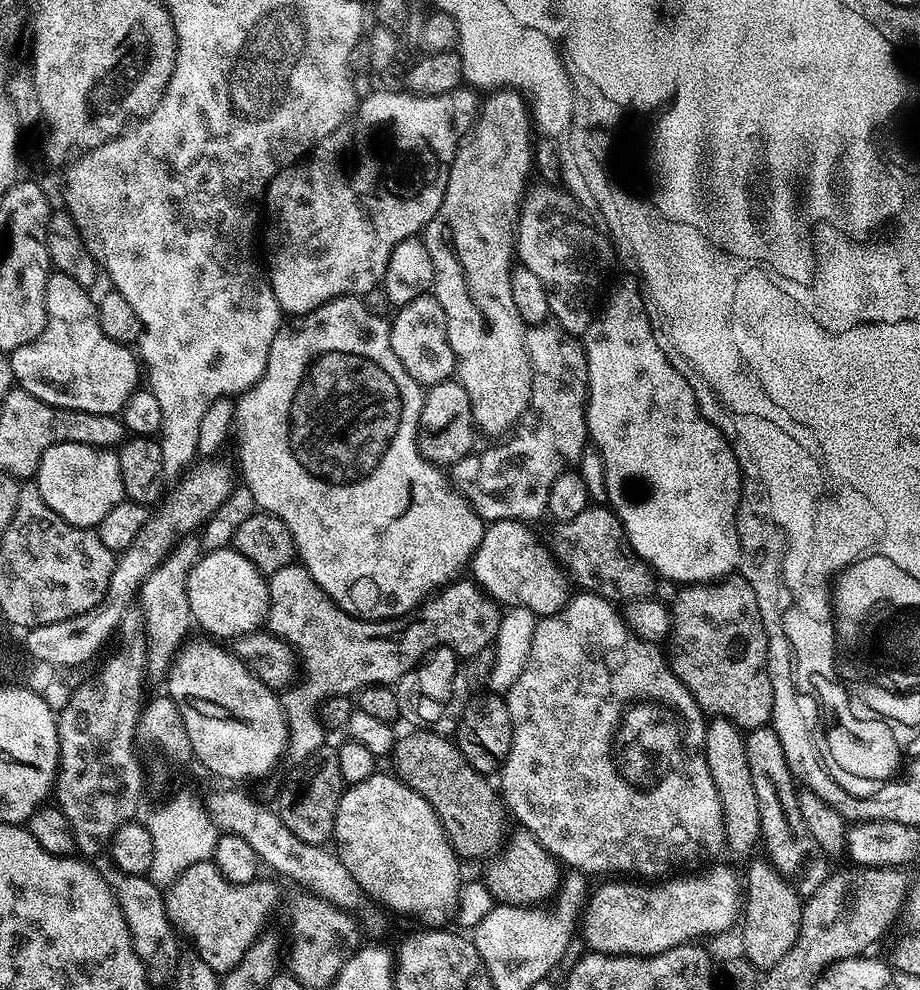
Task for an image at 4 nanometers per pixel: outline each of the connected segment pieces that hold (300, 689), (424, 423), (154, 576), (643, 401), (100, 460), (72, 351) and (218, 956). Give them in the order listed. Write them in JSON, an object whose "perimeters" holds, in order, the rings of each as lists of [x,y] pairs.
{"perimeters":[[[[299,562],[290,566],[282,566],[268,582],[268,619],[267,631],[280,640],[285,640],[298,657],[299,667],[304,668],[304,677],[297,679],[287,689],[283,697],[282,707],[286,713],[290,739],[286,749],[289,757],[303,761],[318,751],[321,741],[316,741],[322,733],[320,723],[320,705],[335,696],[352,696],[366,684],[391,684],[415,668],[433,648],[443,646],[453,648],[461,658],[476,656],[487,649],[495,641],[502,615],[501,605],[497,604],[479,584],[468,578],[460,578],[451,584],[444,585],[439,592],[424,601],[419,608],[407,612],[405,616],[397,616],[395,620],[362,620],[359,616],[351,616],[342,610],[314,582],[307,568]]],[[[453,378],[431,385],[424,398],[420,433],[417,436],[420,452],[425,458],[437,466],[457,464],[463,456],[472,455],[477,447],[476,436],[478,437],[478,429],[472,413],[472,399],[459,379]]],[[[192,534],[185,535],[173,543],[170,551],[156,569],[144,579],[144,585],[140,587],[138,593],[138,602],[148,622],[146,631],[149,653],[172,652],[171,654],[176,654],[185,643],[184,635],[187,634],[188,627],[193,627],[194,624],[188,597],[188,575],[201,555],[199,539]]],[[[616,288],[612,292],[612,297],[608,300],[608,305],[604,308],[604,313],[599,313],[598,318],[593,319],[592,325],[586,333],[586,339],[583,341],[584,351],[588,353],[588,434],[597,451],[600,452],[604,460],[604,469],[606,470],[606,490],[608,491],[607,503],[613,512],[616,513],[617,518],[621,522],[623,528],[623,535],[626,537],[628,546],[637,553],[637,555],[645,561],[655,573],[657,577],[665,576],[668,580],[673,580],[676,586],[687,586],[690,584],[707,584],[717,580],[723,580],[737,571],[740,562],[740,539],[738,538],[738,526],[736,525],[736,515],[738,514],[738,506],[740,505],[740,497],[742,495],[742,473],[740,470],[740,457],[736,455],[736,449],[733,441],[728,440],[707,420],[706,417],[700,413],[700,404],[696,401],[696,392],[692,389],[692,384],[679,372],[678,369],[672,365],[670,357],[664,353],[662,345],[656,341],[656,332],[652,329],[652,320],[648,317],[648,312],[644,309],[644,304],[640,301],[640,292],[636,288]]],[[[89,444],[50,446],[42,454],[34,483],[50,510],[80,528],[95,528],[109,510],[125,499],[122,470],[118,470],[118,458],[112,448],[95,448]]],[[[53,271],[46,282],[46,326],[38,338],[34,338],[26,346],[16,348],[10,353],[12,379],[21,388],[25,388],[34,398],[56,408],[82,410],[90,414],[106,414],[116,416],[123,413],[124,403],[142,384],[142,364],[137,353],[127,344],[119,344],[106,334],[102,334],[102,326],[98,326],[96,300],[89,289],[83,288],[69,274]]],[[[206,858],[169,883],[164,901],[168,917],[177,929],[188,932],[196,942],[194,950],[218,974],[237,968],[253,943],[265,931],[264,923],[276,908],[280,892],[265,878],[245,884],[231,884],[217,870],[215,863]]]]}

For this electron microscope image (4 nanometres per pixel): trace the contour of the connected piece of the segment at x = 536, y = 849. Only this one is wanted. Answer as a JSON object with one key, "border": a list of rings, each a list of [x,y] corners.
{"border":[[[516,830],[503,850],[491,857],[486,885],[497,905],[531,908],[540,906],[543,900],[551,901],[560,891],[562,868],[556,857],[551,856],[529,832]]]}

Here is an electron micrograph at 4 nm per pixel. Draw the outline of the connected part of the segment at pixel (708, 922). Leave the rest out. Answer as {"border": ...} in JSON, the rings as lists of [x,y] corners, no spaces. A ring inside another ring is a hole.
{"border":[[[721,862],[711,863],[695,873],[678,874],[657,882],[608,882],[587,899],[580,932],[591,950],[608,955],[652,956],[678,945],[728,931],[742,914],[743,887],[735,872]]]}

